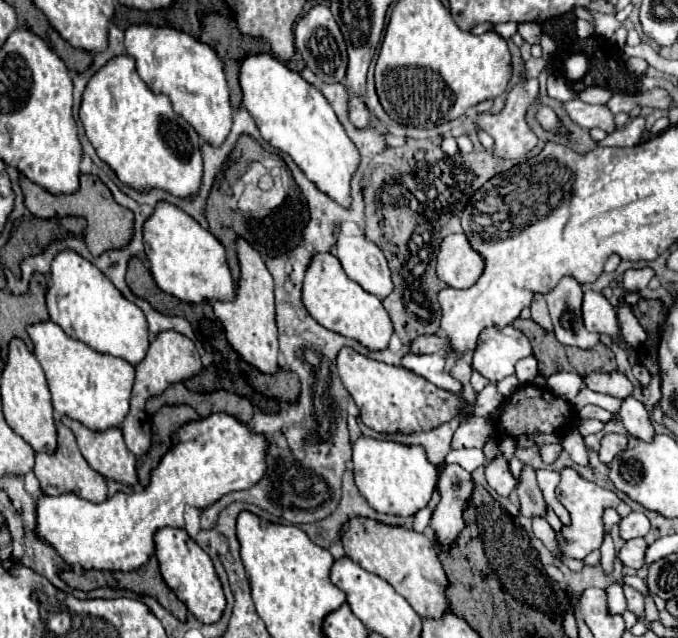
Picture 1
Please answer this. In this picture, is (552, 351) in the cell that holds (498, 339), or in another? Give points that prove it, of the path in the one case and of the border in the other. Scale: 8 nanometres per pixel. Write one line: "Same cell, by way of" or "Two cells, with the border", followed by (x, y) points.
Two cells, with the border (512, 325), (529, 338), (532, 344), (532, 355)

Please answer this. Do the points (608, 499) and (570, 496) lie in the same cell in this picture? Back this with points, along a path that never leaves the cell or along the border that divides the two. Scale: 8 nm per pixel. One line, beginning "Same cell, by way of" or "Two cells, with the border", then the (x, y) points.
Same cell, by way of (589, 496)

